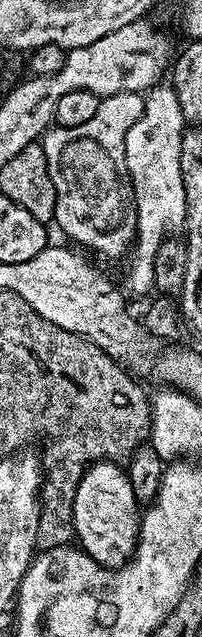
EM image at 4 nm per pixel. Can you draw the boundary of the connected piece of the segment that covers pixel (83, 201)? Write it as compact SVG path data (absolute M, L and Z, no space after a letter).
M120 93L119 95L103 97L99 103L99 111L95 111L95 116L90 121L83 123L79 127L63 127L62 125L54 124L45 130L45 135L39 142L47 155L47 167L49 168L49 174L53 180L55 195L57 196L55 225L58 225L71 240L78 241L79 244L86 245L87 248L94 249L97 253L106 253L109 257L124 258L132 246L133 238L137 236L137 204L133 201L133 182L130 181L129 172L125 166L125 144L127 143L127 131L131 131L131 127L135 127L139 115L143 115L144 110L145 98L139 93Z

